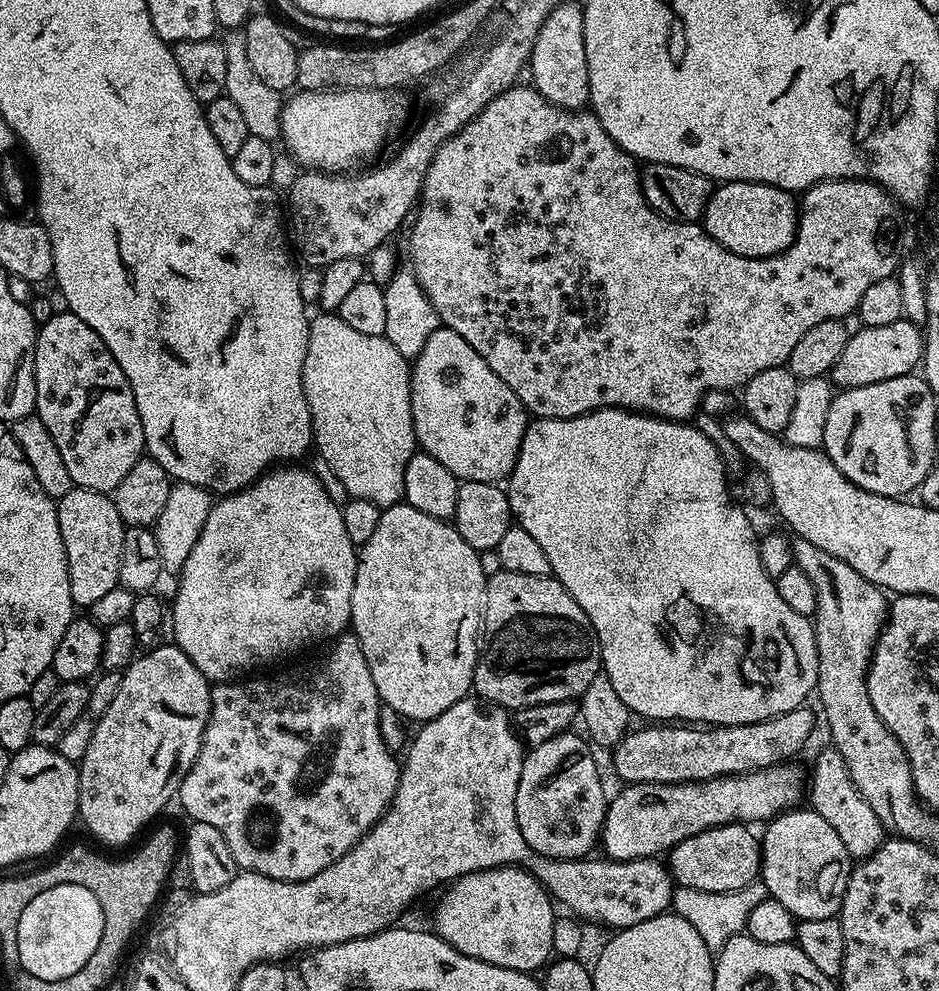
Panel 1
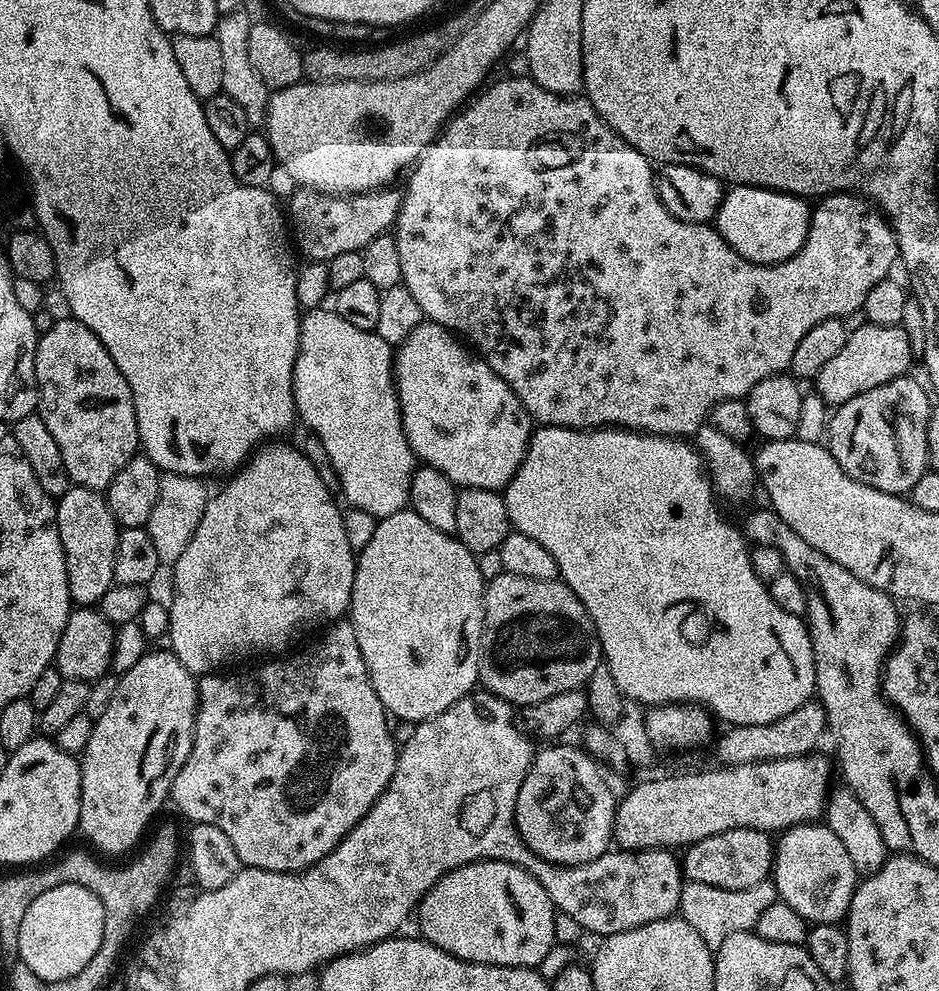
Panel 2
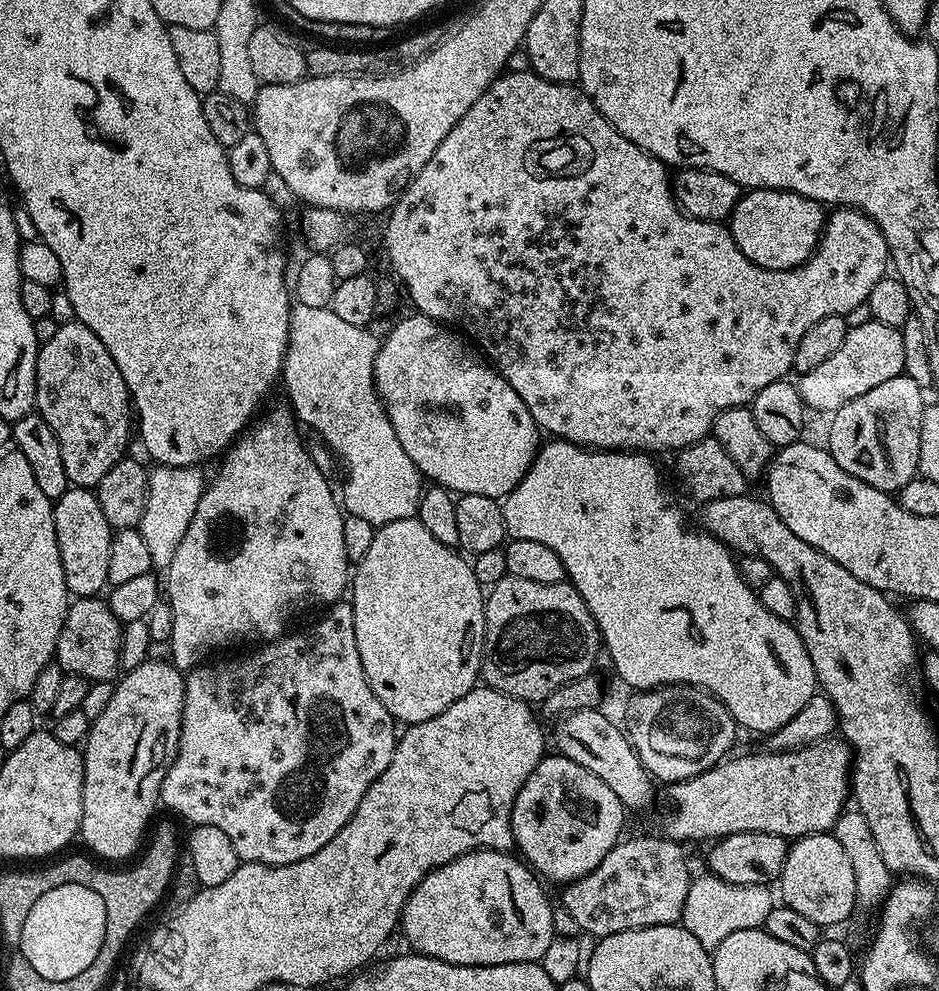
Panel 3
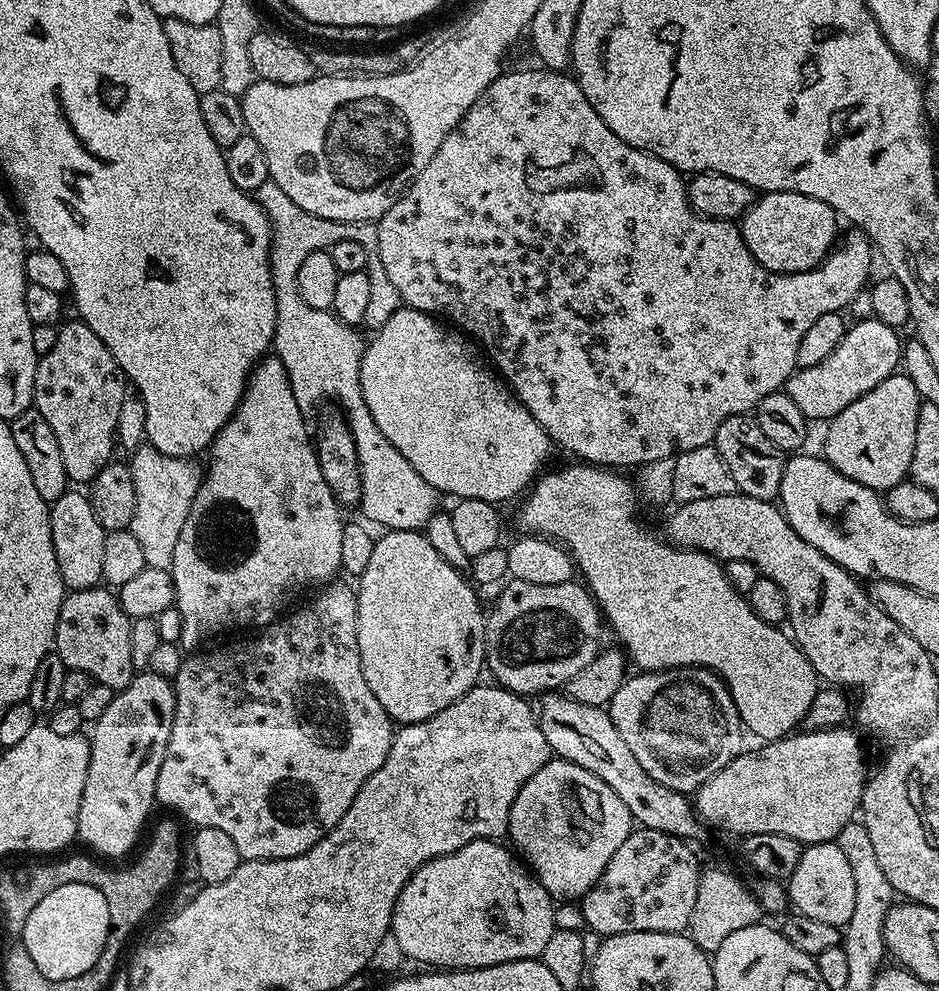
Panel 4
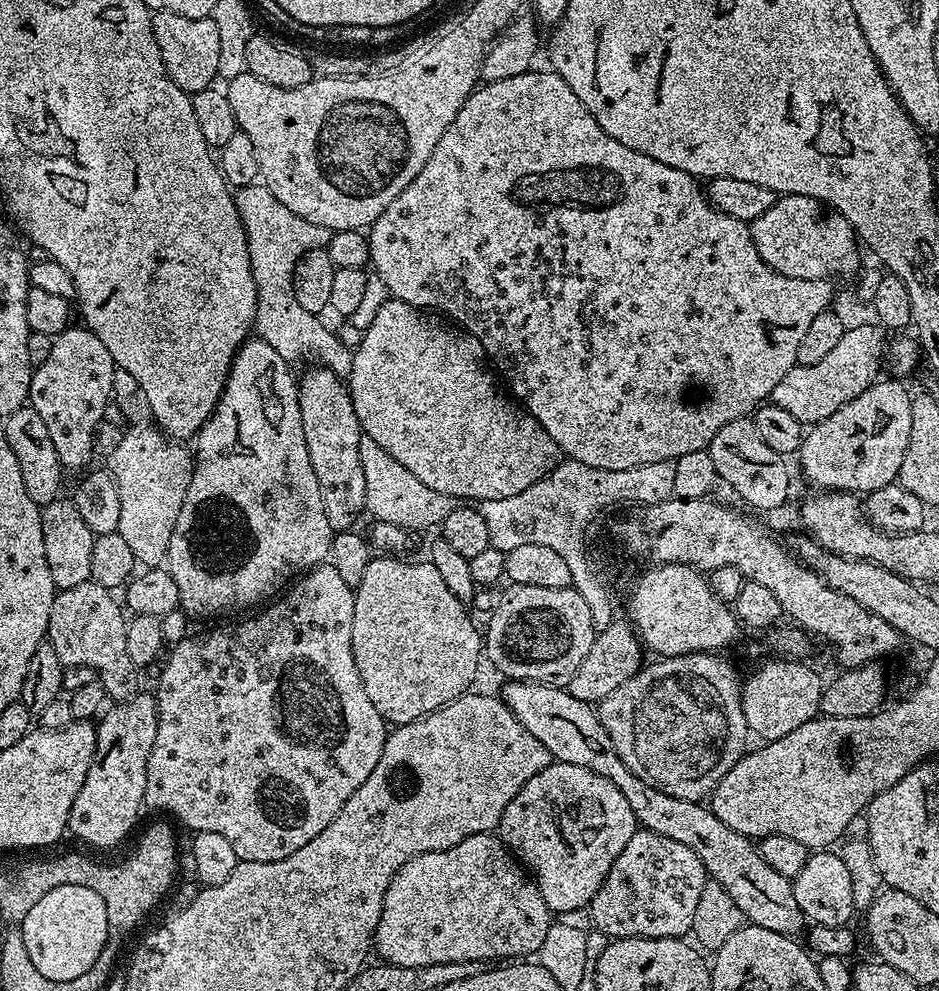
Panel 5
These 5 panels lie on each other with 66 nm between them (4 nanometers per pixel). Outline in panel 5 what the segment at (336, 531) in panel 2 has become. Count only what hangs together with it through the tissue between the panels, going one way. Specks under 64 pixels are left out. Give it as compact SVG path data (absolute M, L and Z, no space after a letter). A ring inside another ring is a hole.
M259 338L245 340L244 345L236 351L236 357L232 359L232 369L220 395L220 400L216 403L216 409L212 411L212 416L201 426L200 431L194 437L196 448L194 447L190 486L186 490L186 502L182 502L178 522L174 526L174 534L170 534L170 546L166 561L167 572L179 584L182 608L184 612L193 617L195 615L212 616L215 612L232 612L235 608L248 608L251 604L256 603L259 605L261 602L275 597L293 578L299 577L329 559L334 531L330 522L327 521L322 490L310 462L306 434L303 433L302 411L299 409L298 380L296 376L292 377L292 368L293 365L284 360L282 354L278 354L278 350L274 350L274 346L270 346L270 342Z

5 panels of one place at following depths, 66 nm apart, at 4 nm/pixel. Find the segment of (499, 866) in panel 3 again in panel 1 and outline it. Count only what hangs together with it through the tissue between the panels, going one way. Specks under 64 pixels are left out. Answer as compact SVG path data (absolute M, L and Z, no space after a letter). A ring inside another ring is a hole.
M519 866L488 868L484 872L471 872L459 876L443 889L444 897L436 904L437 936L454 950L466 954L470 958L478 958L482 962L490 962L494 966L502 966L519 972L535 973L535 968L543 969L553 955L554 924L557 913L552 913L554 900L548 895L547 888L542 887L533 876Z

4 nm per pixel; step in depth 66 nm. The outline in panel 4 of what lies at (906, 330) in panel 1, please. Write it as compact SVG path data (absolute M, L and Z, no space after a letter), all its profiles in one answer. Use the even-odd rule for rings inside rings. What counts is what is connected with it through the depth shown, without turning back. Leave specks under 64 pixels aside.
M875 318L860 320L845 331L842 342L834 346L834 354L822 358L818 366L810 366L793 372L786 385L786 391L798 410L810 422L831 421L850 402L858 402L862 394L874 390L886 378L890 378L902 364L902 337L897 329L886 326L886 322Z

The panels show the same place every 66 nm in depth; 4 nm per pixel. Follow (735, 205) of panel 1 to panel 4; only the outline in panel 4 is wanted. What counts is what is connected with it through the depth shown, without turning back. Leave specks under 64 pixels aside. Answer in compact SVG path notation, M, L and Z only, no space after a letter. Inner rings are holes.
M765 192L752 204L747 214L739 221L738 227L740 237L744 239L744 245L750 250L753 258L766 270L771 272L809 272L811 268L821 264L827 258L828 253L833 251L834 245L838 240L838 232L836 236L836 223L838 223L836 211L830 206L826 206L826 202L818 202L818 198L810 198L806 194L794 194L793 192Z

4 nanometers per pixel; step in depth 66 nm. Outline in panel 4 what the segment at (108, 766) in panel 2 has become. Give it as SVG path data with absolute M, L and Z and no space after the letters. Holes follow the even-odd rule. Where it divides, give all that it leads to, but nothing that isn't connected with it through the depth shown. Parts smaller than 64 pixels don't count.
M152 671L133 675L132 681L113 695L102 718L91 725L90 766L76 830L79 839L84 839L93 853L101 852L96 853L101 857L126 855L135 846L156 804L158 770L170 740L176 689L169 677L167 680Z

